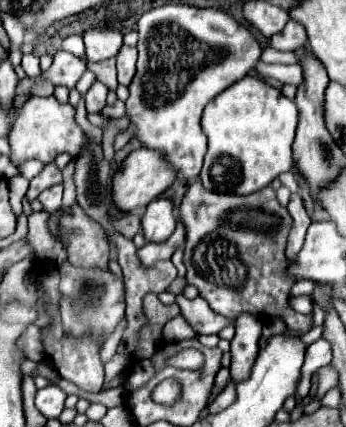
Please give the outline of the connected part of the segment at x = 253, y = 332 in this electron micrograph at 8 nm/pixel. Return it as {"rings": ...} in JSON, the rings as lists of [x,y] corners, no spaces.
{"rings":[[[238,314],[234,320],[236,336],[232,338],[230,354],[232,354],[232,380],[244,380],[250,374],[250,368],[258,356],[258,340],[262,332],[262,320],[252,314]]]}

